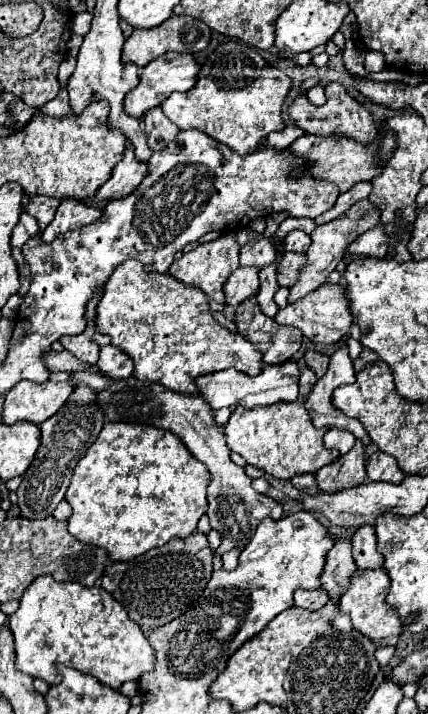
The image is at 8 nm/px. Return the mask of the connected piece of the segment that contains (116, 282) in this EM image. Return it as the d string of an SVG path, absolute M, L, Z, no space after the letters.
M126 260L120 264L104 284L102 298L96 308L96 326L100 334L112 338L112 346L120 348L134 360L134 376L140 382L160 382L170 390L182 394L196 394L194 378L202 374L236 368L248 376L256 376L262 370L262 354L242 336L222 328L208 310L206 294L198 288L186 286L168 274L152 274L142 268L138 260Z

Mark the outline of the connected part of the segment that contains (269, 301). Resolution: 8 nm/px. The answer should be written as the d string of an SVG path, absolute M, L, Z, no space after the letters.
M260 285L256 299L260 300L260 306L262 306L264 314L276 316L278 306L276 306L276 302L274 302L274 294L278 288L279 285Z

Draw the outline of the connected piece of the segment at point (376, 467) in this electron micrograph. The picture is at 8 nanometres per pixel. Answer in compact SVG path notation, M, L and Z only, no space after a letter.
M380 450L372 452L366 460L366 474L368 480L372 482L392 482L392 484L400 484L404 480L404 472L398 468L396 460Z

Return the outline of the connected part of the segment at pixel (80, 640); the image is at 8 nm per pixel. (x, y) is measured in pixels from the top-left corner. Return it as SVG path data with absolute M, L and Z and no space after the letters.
M38 576L22 594L18 610L8 616L8 626L16 640L16 668L32 678L42 678L44 682L60 684L62 676L56 664L76 668L84 674L98 678L98 682L118 690L126 680L138 680L144 672L154 666L154 650L146 640L140 626L128 618L124 606L102 586L82 586L78 582L56 582L52 576Z

